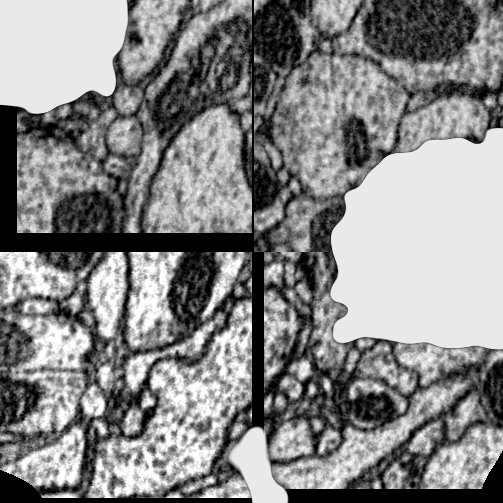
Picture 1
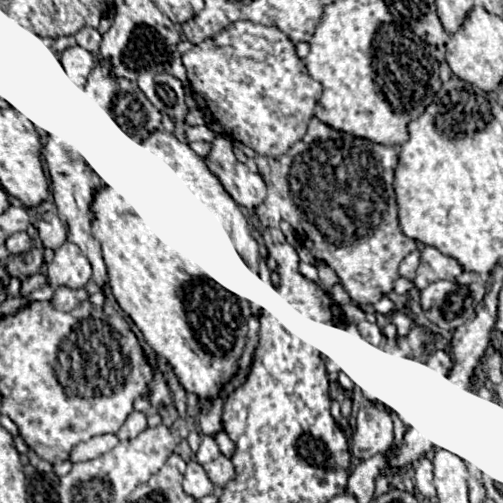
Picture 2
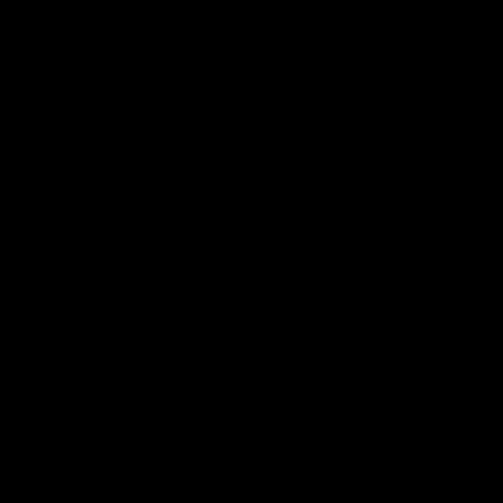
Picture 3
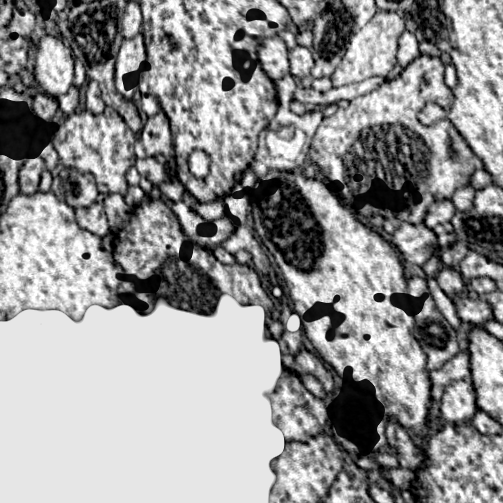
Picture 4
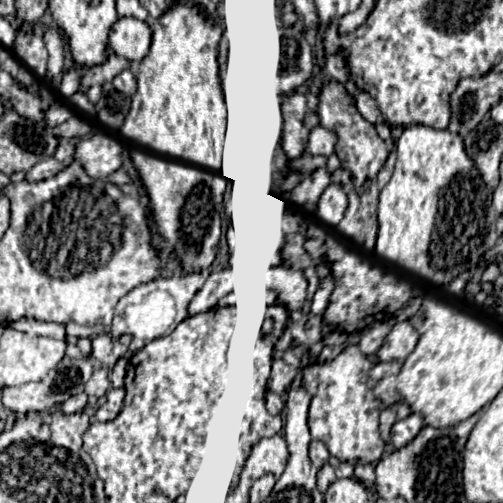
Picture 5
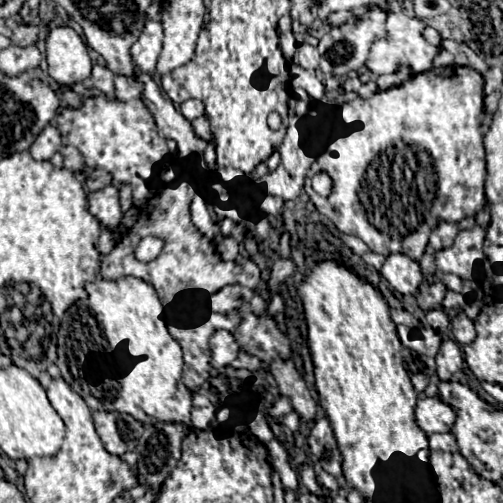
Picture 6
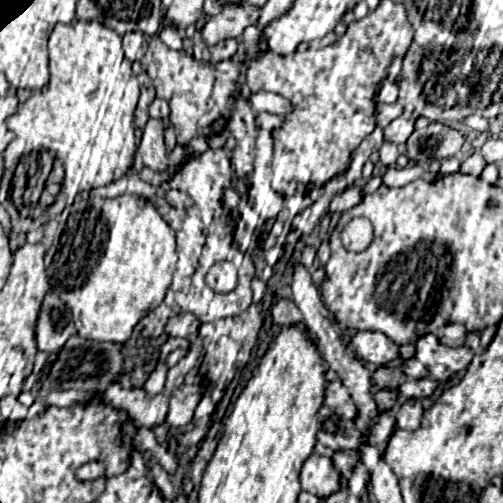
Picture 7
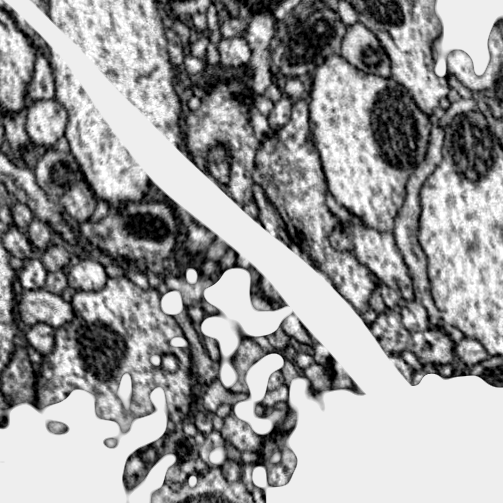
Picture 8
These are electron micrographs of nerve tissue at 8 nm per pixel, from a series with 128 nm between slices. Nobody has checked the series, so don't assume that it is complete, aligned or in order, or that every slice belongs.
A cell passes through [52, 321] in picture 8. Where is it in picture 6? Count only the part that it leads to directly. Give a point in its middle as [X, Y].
[464, 257]

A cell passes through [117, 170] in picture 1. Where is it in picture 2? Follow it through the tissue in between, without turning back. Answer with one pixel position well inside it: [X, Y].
[64, 300]

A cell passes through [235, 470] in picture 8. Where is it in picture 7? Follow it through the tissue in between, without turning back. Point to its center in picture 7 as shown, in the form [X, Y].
[386, 112]

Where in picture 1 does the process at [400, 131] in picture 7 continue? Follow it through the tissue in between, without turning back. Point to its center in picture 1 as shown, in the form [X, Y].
[94, 402]

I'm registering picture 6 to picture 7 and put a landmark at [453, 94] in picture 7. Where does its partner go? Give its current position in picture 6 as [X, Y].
[328, 6]

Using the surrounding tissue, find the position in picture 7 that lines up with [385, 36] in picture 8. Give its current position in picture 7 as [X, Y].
[37, 323]

